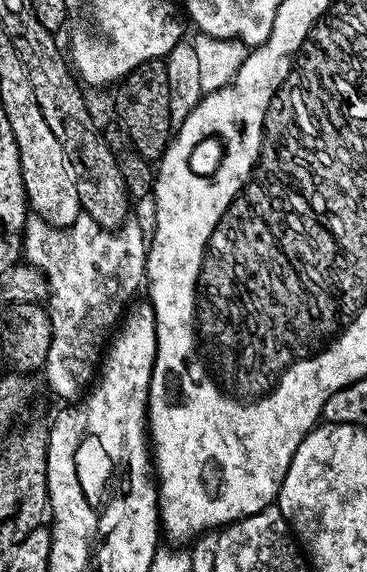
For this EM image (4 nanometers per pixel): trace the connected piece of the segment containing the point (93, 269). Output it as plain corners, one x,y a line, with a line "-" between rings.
32,214
24,223
22,256
48,280
46,307
52,337
42,376
48,379
53,394
64,400
60,402
75,401
93,383
114,329
133,303
135,292
139,288
141,291
145,283
148,270
145,229
144,232
140,229
135,218
125,220
115,230
100,228
94,218
83,214
71,228
57,228
43,216

